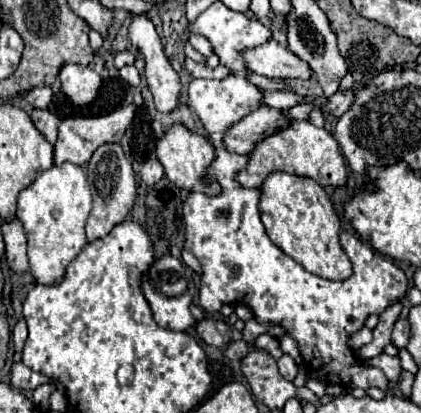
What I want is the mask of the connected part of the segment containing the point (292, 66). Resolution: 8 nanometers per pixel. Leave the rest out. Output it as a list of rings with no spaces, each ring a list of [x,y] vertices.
[[[275,39],[255,49],[247,49],[243,53],[243,59],[245,59],[245,65],[257,75],[281,77],[281,79],[303,79],[303,81],[311,79],[309,63],[301,61],[295,53],[285,49]]]

